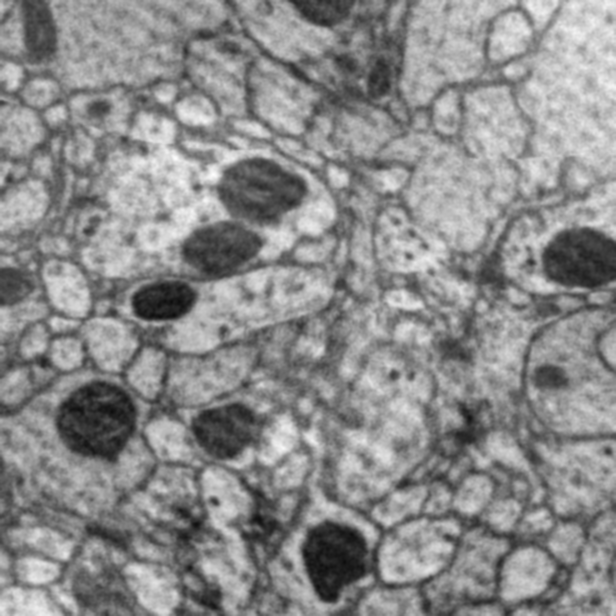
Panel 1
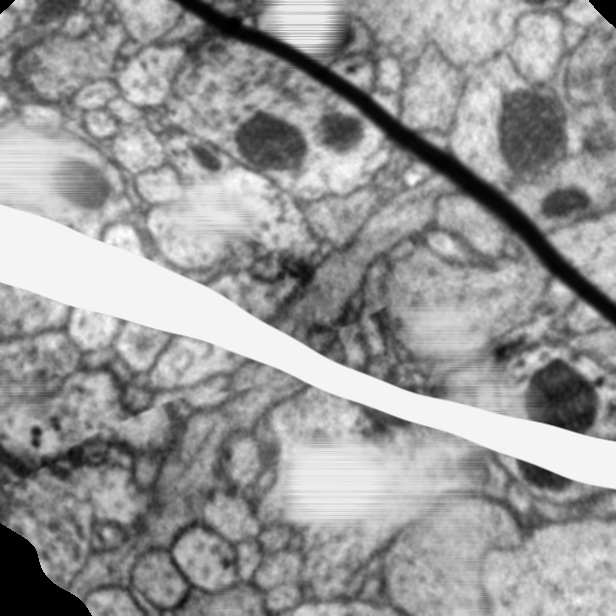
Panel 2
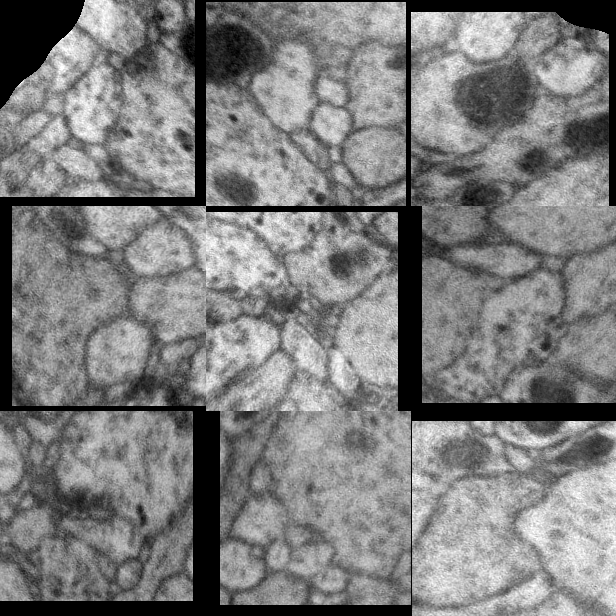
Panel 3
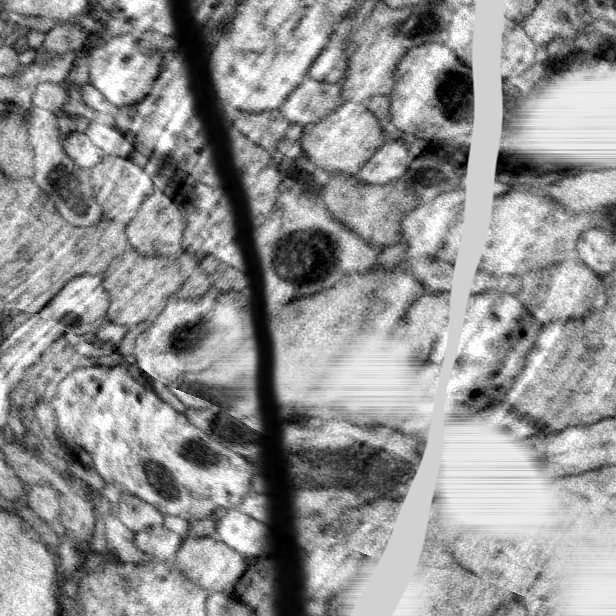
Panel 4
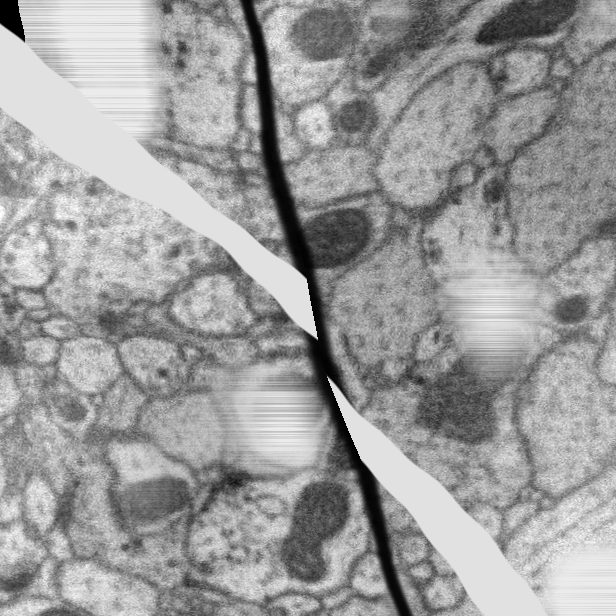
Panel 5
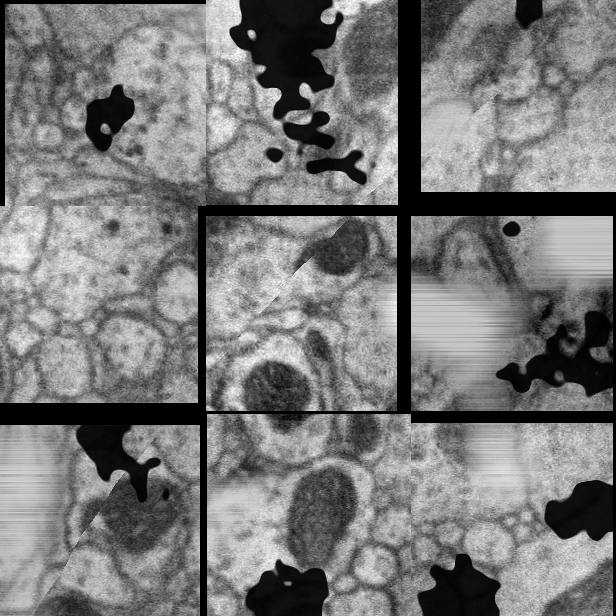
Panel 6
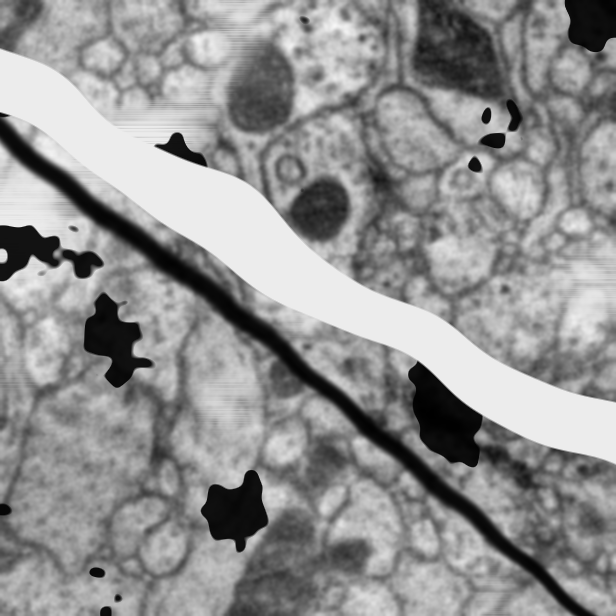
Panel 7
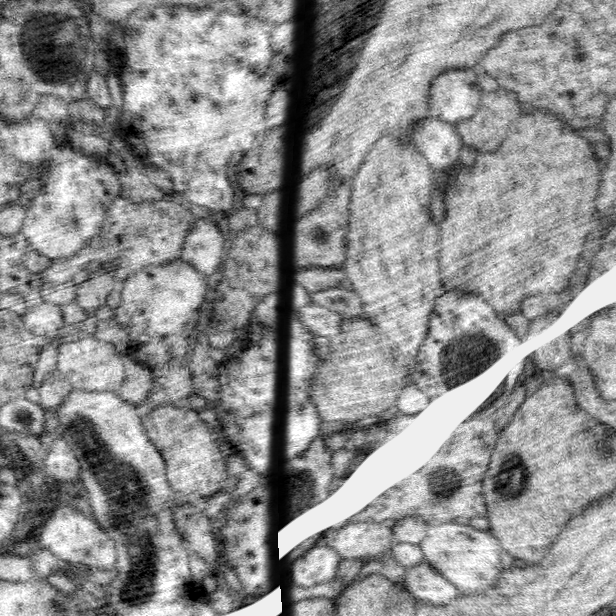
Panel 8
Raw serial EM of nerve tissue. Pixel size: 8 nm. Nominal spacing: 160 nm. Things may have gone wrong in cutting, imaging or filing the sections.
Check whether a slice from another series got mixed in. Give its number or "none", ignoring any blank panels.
none

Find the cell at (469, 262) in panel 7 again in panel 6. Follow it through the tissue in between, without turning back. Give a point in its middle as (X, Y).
(137, 348)

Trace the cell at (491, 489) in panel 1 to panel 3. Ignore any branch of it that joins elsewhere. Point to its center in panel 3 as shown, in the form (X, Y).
(309, 561)

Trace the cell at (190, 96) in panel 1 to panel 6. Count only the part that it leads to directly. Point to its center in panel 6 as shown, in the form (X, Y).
(221, 125)

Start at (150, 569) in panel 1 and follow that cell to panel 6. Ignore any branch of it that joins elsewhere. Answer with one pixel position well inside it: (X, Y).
(84, 568)

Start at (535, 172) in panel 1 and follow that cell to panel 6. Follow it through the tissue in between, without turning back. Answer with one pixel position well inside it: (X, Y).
(520, 122)

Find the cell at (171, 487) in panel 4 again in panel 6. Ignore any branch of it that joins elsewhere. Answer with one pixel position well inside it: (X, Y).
(263, 532)

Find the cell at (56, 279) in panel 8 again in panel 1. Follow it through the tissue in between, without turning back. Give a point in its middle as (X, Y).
(156, 214)

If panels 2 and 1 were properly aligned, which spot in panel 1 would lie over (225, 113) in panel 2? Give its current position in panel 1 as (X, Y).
(150, 251)

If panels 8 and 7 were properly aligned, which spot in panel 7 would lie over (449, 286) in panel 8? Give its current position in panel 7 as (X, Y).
(160, 359)

